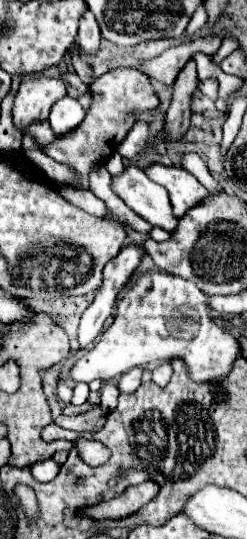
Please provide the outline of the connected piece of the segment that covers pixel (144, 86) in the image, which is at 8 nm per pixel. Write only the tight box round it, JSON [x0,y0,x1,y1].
[44,69,160,189]

